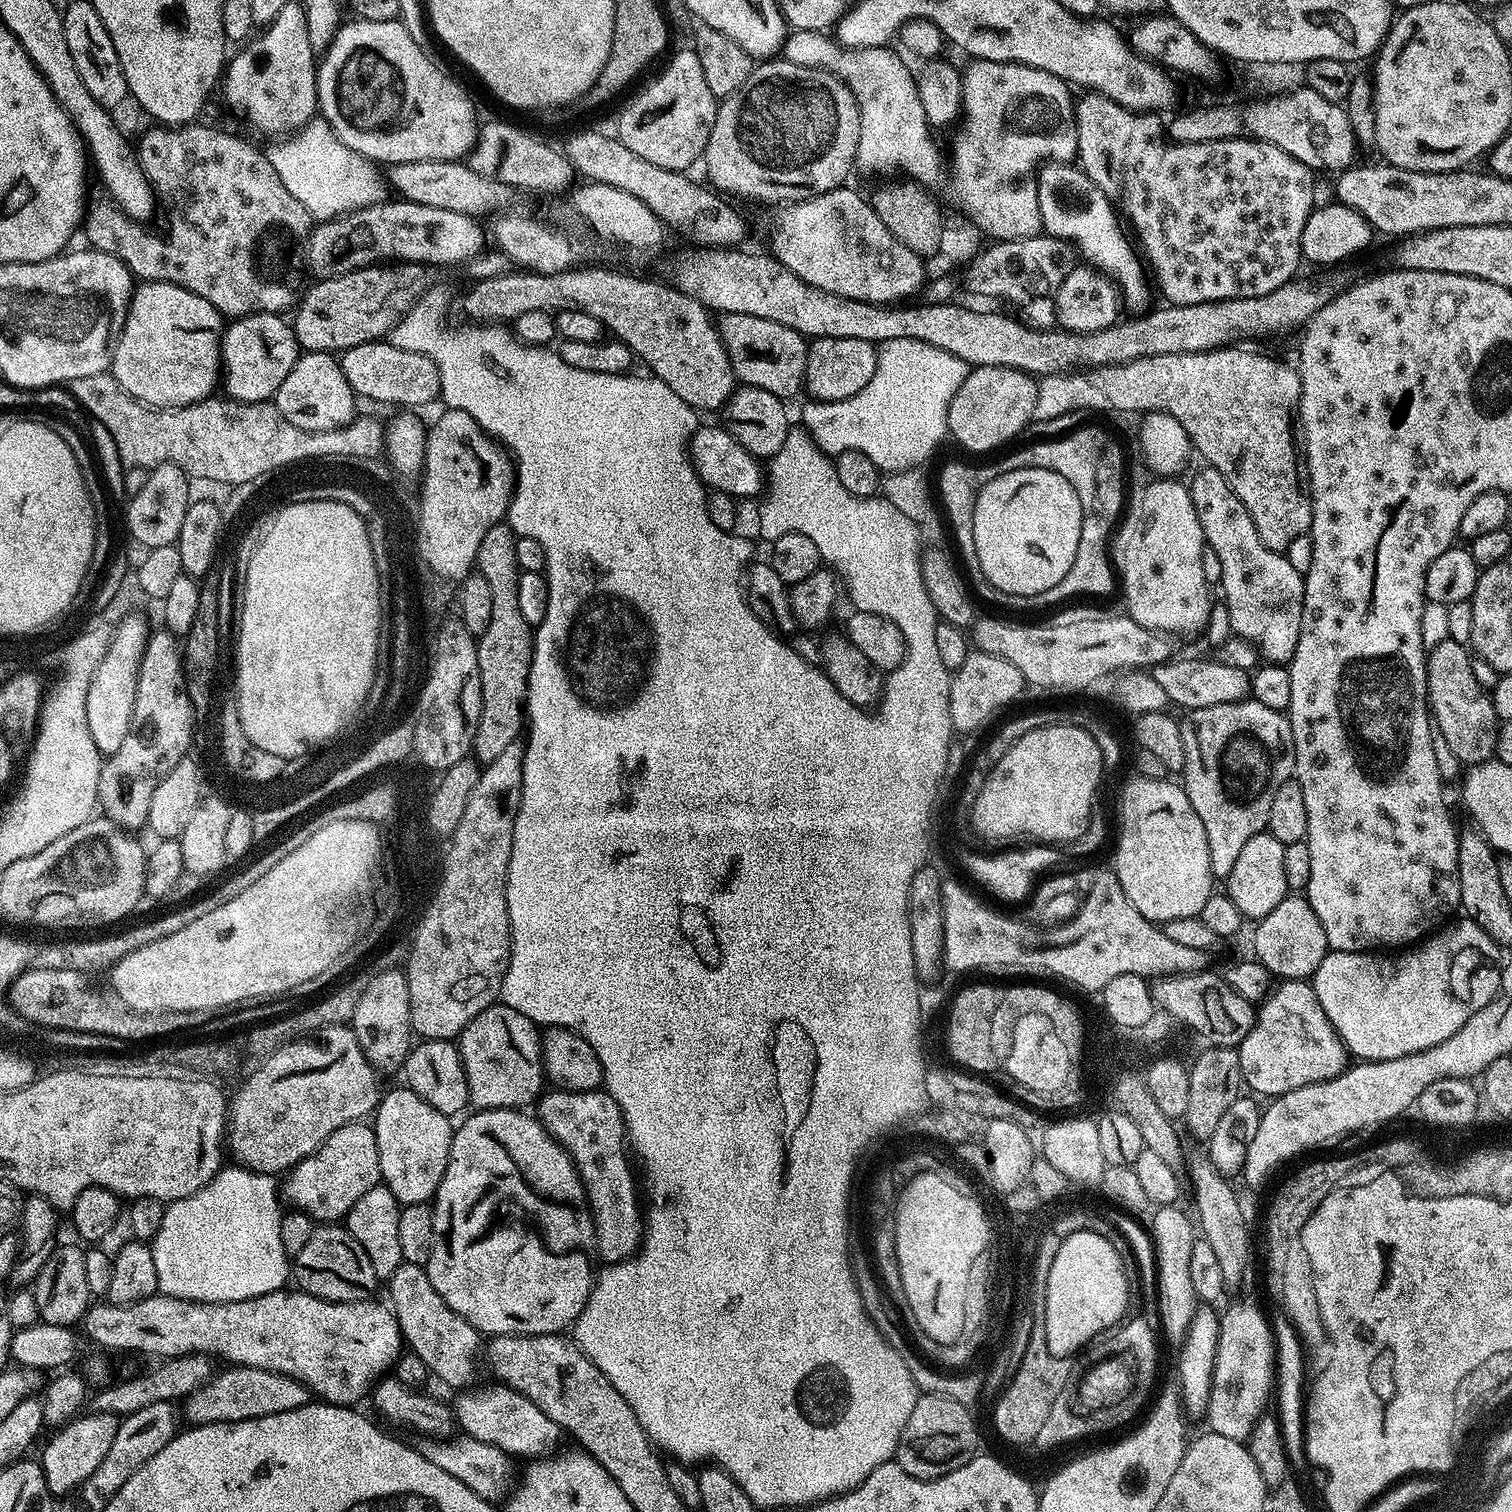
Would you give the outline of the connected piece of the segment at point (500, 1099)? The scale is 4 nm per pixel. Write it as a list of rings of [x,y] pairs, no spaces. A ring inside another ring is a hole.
[[[503,1002],[489,1003],[463,1029],[458,1037],[460,1065],[464,1067],[464,1083],[467,1099],[476,1110],[520,1106],[523,1100],[535,1101],[546,1084],[542,1071],[538,1024],[529,1016],[521,1016],[518,1010]],[[508,1020],[520,1022],[520,1052],[512,1041]]]

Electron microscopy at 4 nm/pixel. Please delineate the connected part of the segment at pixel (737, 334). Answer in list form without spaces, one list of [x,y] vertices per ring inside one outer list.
[[[737,312],[723,313],[718,320],[718,331],[732,367],[732,375],[741,385],[770,391],[779,398],[796,396],[800,388],[802,392],[809,345],[799,332],[785,324]]]

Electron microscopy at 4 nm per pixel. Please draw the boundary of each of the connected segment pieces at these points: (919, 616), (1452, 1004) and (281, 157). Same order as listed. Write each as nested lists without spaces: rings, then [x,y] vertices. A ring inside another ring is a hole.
[[[789,431],[782,448],[767,461],[766,491],[759,501],[761,534],[768,542],[787,532],[806,534],[818,546],[821,561],[838,573],[852,606],[894,622],[902,630],[904,656],[912,656],[912,630],[922,620],[938,616],[932,600],[916,600],[918,590],[928,593],[921,576],[922,543],[917,521],[899,512],[891,499],[850,494],[838,482],[829,453],[823,452],[807,431],[799,431]]]
[[[1461,918],[1457,924],[1451,924],[1444,926],[1449,928],[1441,927],[1423,942],[1401,951],[1404,952],[1401,956],[1373,954],[1371,951],[1329,951],[1322,958],[1311,977],[1310,987],[1316,993],[1316,1001],[1327,1014],[1329,1022],[1354,1049],[1357,1061],[1393,1060],[1409,1056],[1412,1052],[1421,1052],[1450,1038],[1450,1034],[1464,1025],[1468,1016],[1492,1000],[1500,984],[1502,967],[1502,960],[1496,957],[1498,946],[1490,934],[1486,934],[1486,930],[1482,930],[1482,926],[1472,920]]]
[[[310,119],[302,130],[281,139],[284,141],[273,152],[269,151],[267,157],[298,202],[302,202],[302,206],[306,206],[306,210],[317,221],[322,221],[339,218],[357,208],[363,208],[373,201],[374,196],[365,157],[344,145],[327,119],[318,119]]]

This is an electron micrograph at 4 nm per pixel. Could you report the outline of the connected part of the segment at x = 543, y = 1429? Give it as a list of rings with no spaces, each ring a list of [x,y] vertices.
[[[507,1386],[482,1388],[478,1392],[464,1390],[454,1403],[454,1420],[465,1437],[486,1442],[502,1449],[504,1453],[514,1452],[527,1458],[540,1458],[549,1453],[548,1449],[558,1435],[556,1423],[543,1412],[533,1400]]]

